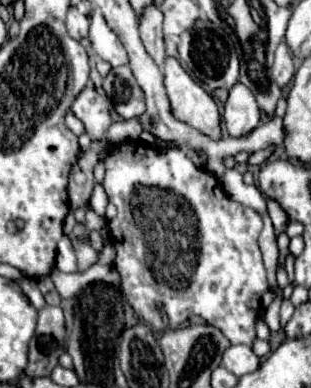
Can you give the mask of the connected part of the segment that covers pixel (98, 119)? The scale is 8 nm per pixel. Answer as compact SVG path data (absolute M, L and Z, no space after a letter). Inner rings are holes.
M91 81L85 85L85 89L79 93L79 97L73 101L71 111L83 121L85 131L87 131L87 135L93 141L101 141L103 139L105 131L111 125L109 105L107 105L107 99L101 97L95 91Z

